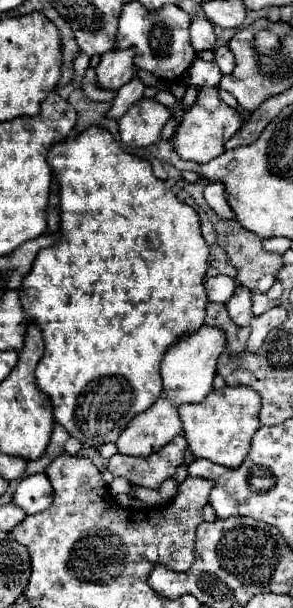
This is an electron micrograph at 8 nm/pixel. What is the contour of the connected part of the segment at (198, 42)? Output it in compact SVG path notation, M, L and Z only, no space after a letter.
M195 18L191 22L191 44L193 44L195 52L213 50L215 32L213 32L213 24L207 18Z

